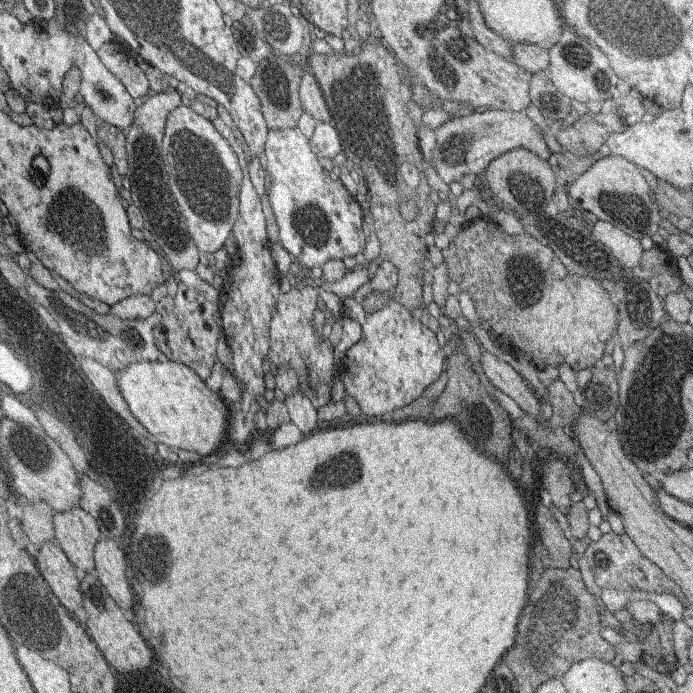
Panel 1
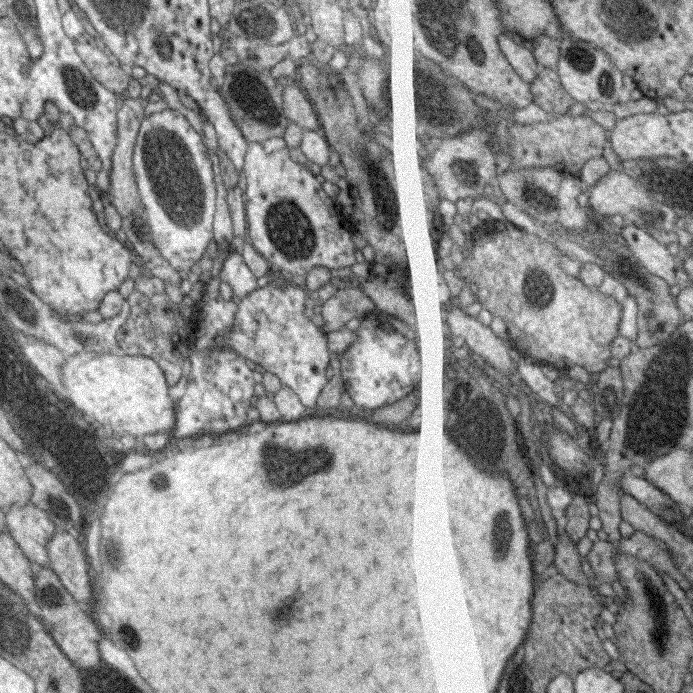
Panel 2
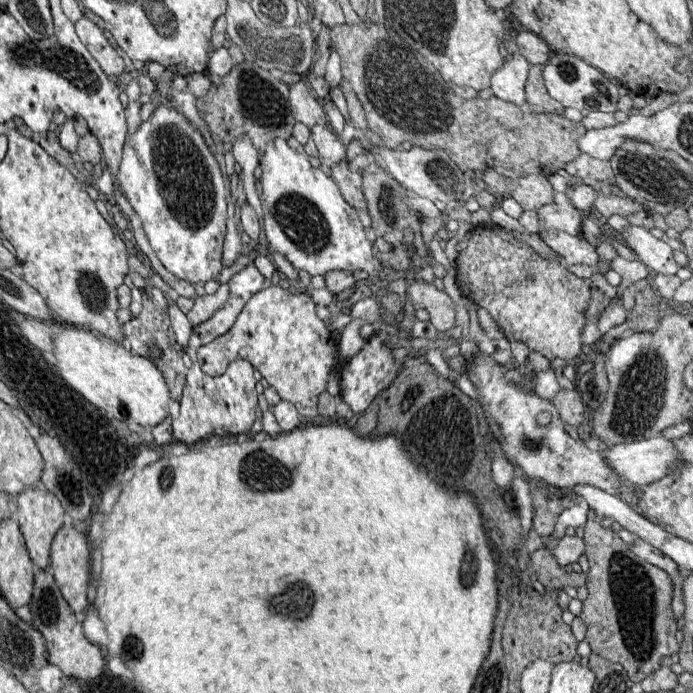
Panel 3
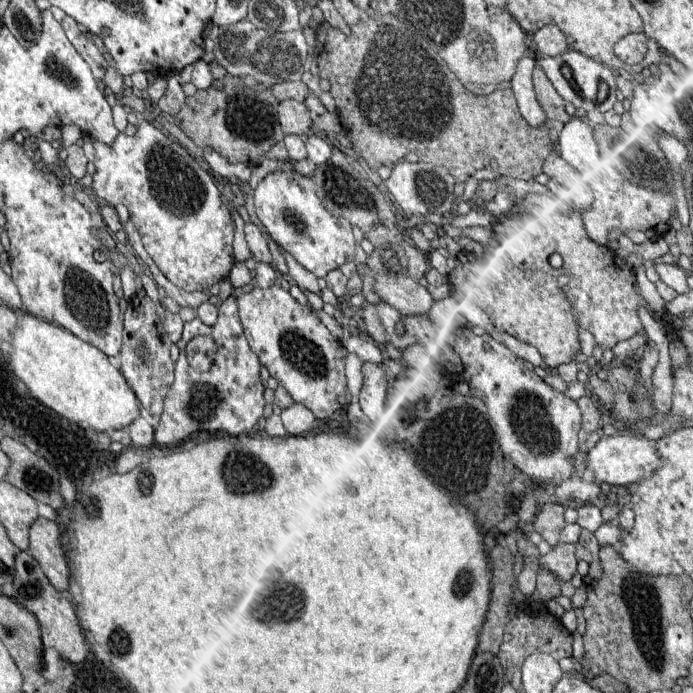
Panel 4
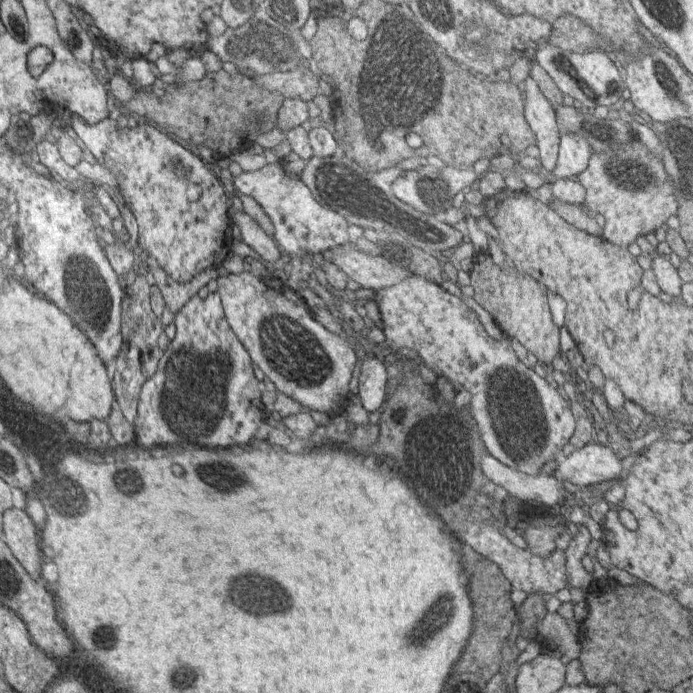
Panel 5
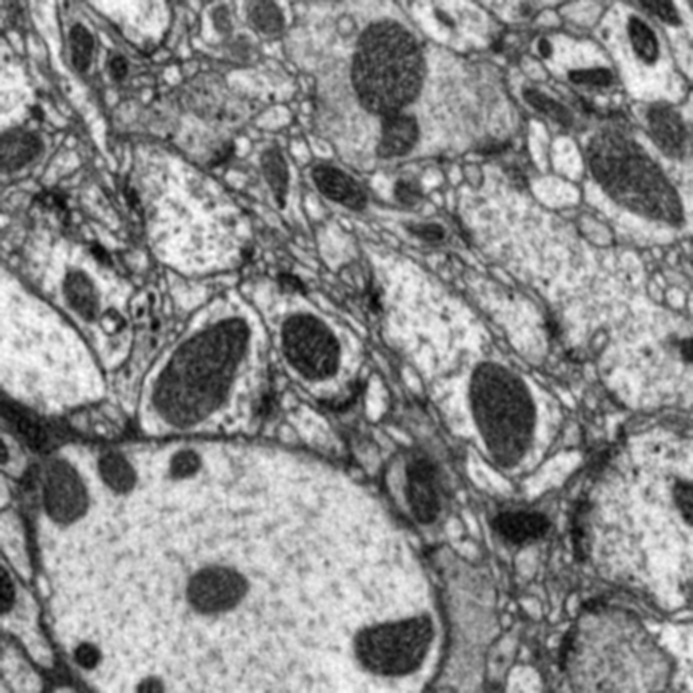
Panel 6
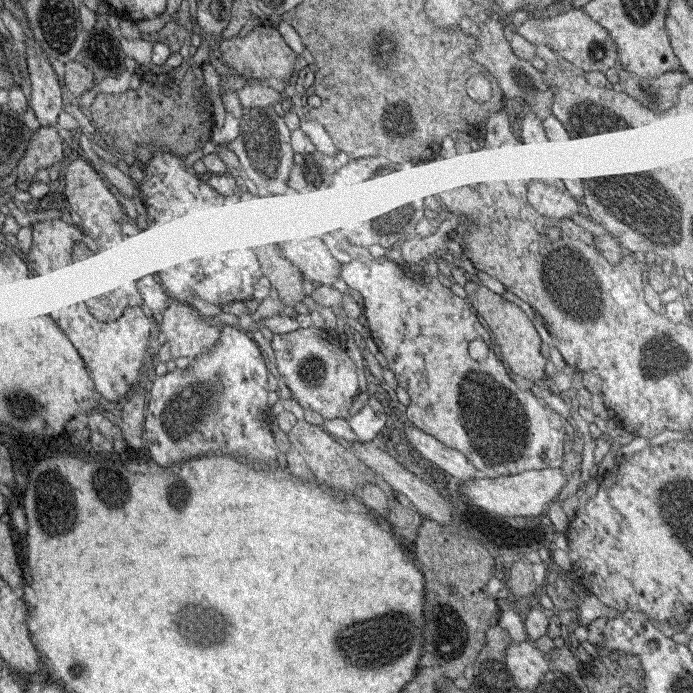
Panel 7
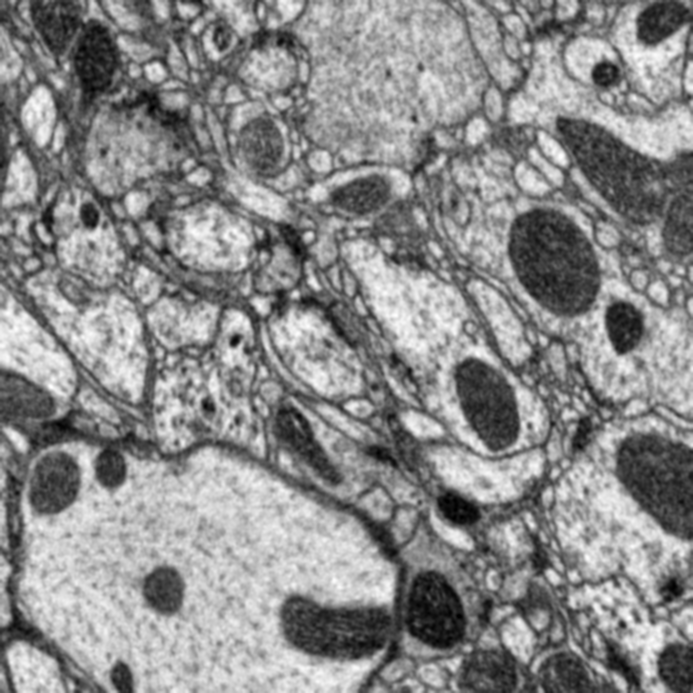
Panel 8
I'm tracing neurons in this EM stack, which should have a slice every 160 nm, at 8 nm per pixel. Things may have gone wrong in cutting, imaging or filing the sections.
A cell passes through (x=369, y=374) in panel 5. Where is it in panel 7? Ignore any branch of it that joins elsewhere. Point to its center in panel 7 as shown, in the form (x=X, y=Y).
(x=371, y=421)

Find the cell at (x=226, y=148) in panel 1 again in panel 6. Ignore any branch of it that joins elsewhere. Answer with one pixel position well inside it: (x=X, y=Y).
(x=192, y=224)

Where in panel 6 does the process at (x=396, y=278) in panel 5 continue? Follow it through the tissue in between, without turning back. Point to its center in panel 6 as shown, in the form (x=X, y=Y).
(x=336, y=245)

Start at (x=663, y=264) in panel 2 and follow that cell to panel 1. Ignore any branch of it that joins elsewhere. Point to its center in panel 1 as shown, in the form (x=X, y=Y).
(x=628, y=250)

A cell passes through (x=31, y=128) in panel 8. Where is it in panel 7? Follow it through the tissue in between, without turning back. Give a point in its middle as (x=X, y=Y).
(x=46, y=95)

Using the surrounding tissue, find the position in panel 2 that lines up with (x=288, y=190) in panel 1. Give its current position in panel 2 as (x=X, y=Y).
(x=272, y=198)

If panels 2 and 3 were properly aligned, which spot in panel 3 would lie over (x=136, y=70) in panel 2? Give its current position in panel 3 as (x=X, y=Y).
(x=150, y=62)

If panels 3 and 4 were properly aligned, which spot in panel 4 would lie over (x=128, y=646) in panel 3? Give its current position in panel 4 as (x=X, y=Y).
(x=129, y=637)

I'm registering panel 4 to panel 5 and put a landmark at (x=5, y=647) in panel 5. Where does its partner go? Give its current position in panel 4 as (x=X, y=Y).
(x=5, y=651)

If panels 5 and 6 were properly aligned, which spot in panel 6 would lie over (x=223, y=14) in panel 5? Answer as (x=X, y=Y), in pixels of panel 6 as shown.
(x=211, y=22)

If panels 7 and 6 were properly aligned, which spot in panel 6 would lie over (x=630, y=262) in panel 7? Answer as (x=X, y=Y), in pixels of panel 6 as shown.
(x=628, y=250)

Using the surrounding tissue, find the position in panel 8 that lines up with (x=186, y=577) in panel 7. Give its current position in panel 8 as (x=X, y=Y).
(x=173, y=549)

